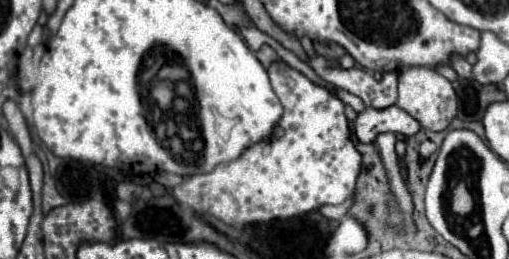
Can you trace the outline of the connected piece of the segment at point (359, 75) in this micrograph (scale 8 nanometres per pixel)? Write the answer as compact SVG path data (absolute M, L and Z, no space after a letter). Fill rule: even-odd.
M322 56L310 60L310 66L320 78L356 94L370 108L384 110L396 104L396 72L386 72L382 80L376 80L360 68L342 70L334 62L324 60Z

